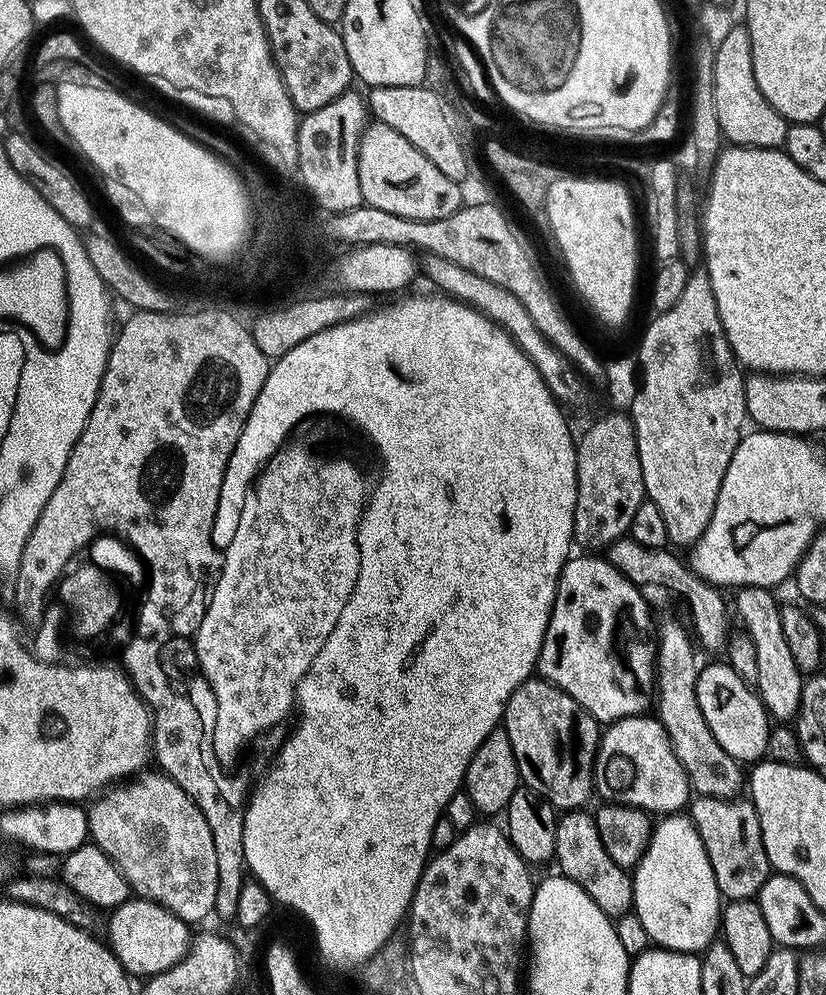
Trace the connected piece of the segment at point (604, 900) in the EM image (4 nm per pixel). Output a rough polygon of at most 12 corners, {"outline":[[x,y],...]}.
{"outline":[[588,810],[556,822],[554,857],[609,918],[633,911],[632,877]]}

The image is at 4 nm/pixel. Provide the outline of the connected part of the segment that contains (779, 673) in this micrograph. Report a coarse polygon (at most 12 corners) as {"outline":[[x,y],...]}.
{"outline":[[737,589],[760,684],[799,705],[802,675],[775,593]]}

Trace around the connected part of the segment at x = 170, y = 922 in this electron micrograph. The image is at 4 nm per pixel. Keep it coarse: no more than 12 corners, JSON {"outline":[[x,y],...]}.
{"outline":[[149,900],[111,909],[106,943],[132,978],[187,954],[193,929]]}

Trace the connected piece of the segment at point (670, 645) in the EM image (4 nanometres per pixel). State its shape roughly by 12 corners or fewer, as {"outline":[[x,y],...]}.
{"outline":[[676,620],[654,644],[654,708],[696,796],[745,791],[695,698],[697,649]]}

